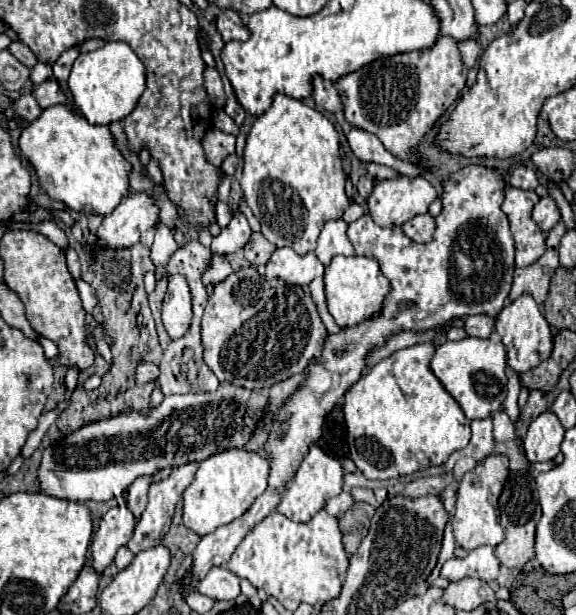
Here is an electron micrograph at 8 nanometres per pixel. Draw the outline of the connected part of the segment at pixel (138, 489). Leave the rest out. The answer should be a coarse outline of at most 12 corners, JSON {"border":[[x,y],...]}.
{"border":[[154,476],[136,478],[128,488],[128,510],[140,520]]}

